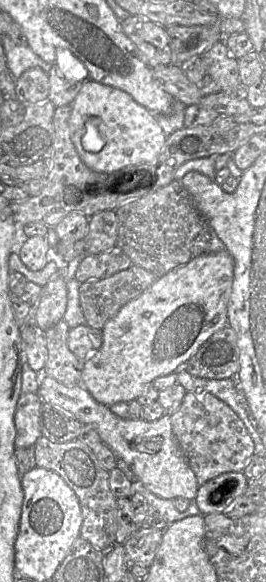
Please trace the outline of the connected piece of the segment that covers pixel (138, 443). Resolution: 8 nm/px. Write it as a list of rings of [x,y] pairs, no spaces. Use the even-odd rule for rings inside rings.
[[[41,375],[37,393],[43,402],[61,408],[85,426],[96,429],[102,442],[117,458],[122,458],[128,464],[153,494],[164,499],[195,500],[199,487],[197,478],[176,440],[170,416],[165,414],[152,422],[143,419],[123,419],[115,415],[109,406],[97,402],[84,386],[66,386],[49,376]]]

